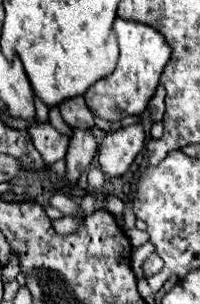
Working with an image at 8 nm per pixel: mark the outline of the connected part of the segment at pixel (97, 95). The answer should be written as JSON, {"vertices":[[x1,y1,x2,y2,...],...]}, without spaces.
{"vertices":[[115,18,113,30,117,34,117,44,119,44,117,68,109,76,95,82,85,92,85,100,93,114,97,114,109,122,119,122,119,118,137,116,147,108,147,102,151,100,151,96,155,94,155,90,159,86,161,70,167,64,167,60,171,58,171,50,169,50,169,44,165,42,165,38,143,22]]}

